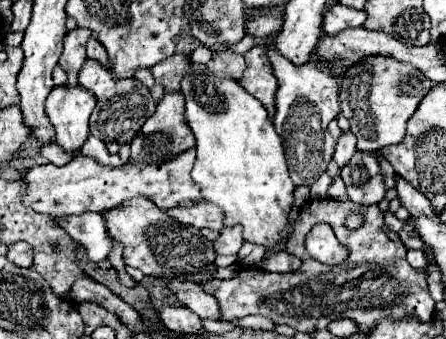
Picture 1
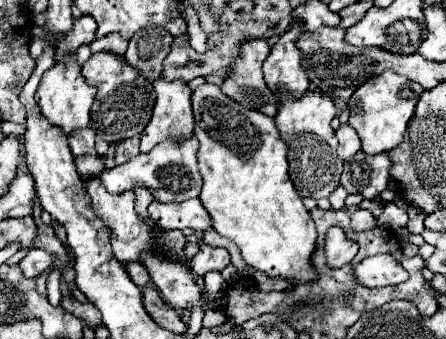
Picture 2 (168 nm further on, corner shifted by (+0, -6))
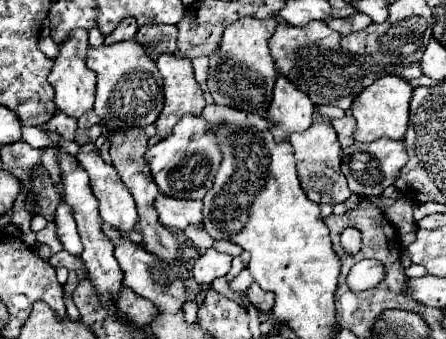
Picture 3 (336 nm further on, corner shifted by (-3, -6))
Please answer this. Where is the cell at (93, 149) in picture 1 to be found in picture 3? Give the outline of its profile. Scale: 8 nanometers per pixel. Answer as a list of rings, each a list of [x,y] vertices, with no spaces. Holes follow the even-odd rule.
[[[56,112],[56,114],[50,118],[48,128],[60,132],[62,138],[66,138],[66,140],[74,140],[74,138],[76,138],[76,130],[78,130],[76,120],[72,120],[70,116],[66,116],[66,114],[62,114],[62,112]]]

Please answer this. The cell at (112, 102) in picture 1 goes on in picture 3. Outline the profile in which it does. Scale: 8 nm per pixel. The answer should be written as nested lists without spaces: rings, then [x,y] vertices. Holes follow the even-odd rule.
[[[136,40],[90,48],[86,56],[86,66],[98,74],[94,112],[100,116],[106,130],[116,132],[124,126],[144,128],[156,122],[164,106],[162,76],[156,68],[156,62],[144,52],[144,48]]]

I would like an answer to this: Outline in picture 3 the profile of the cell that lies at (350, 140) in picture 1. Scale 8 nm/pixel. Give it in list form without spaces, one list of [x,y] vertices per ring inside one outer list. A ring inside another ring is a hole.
[[[344,116],[340,120],[332,120],[332,126],[338,134],[338,140],[342,144],[342,148],[348,148],[354,144],[354,128],[356,128],[356,120],[352,116]]]

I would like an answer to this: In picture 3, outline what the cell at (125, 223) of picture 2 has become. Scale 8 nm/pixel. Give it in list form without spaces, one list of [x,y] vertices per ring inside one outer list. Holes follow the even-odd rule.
[[[94,144],[82,146],[76,158],[90,176],[92,192],[100,202],[102,220],[122,234],[130,234],[136,226],[136,204],[130,190],[118,178],[116,168],[106,164],[98,152],[94,152]]]

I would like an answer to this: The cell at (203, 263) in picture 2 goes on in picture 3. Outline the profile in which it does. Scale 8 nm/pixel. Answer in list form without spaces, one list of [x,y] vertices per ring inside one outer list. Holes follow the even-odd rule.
[[[208,248],[202,256],[194,260],[194,266],[192,266],[194,280],[200,286],[210,286],[212,280],[224,276],[230,270],[230,262],[232,262],[230,254],[222,254],[214,248]]]

